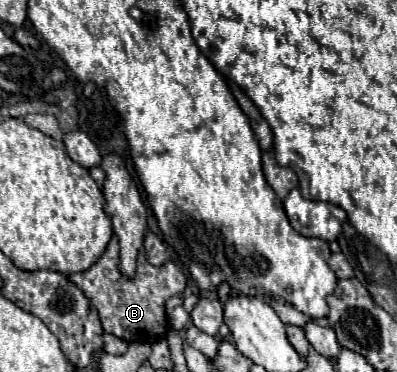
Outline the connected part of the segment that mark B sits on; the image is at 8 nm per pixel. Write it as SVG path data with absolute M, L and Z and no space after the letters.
M116 236L110 240L102 258L84 272L70 274L70 280L84 290L84 294L92 300L94 310L98 312L104 332L114 334L126 342L156 342L162 340L168 332L164 302L186 288L186 276L174 262L166 262L164 266L152 266L144 250L138 256L138 270L134 278L122 278L118 270L118 240Z

